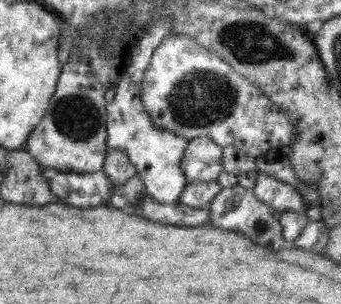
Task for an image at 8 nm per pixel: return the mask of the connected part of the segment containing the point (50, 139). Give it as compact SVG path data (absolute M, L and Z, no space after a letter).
M79 47L73 51L67 62L62 66L61 76L57 82L55 95L52 97L49 108L41 123L28 136L27 150L39 161L43 168L55 169L64 173L94 173L102 170L107 158L107 114L105 94L108 89L93 74L93 67L89 65L89 57L83 55Z

